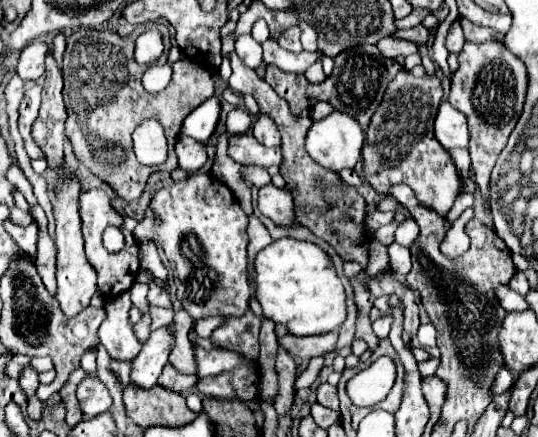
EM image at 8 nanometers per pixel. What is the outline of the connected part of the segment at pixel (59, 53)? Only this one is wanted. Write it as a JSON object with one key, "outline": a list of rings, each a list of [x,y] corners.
{"outline":[[[61,32],[61,34],[57,34],[57,36],[53,38],[52,52],[60,70],[62,70],[62,65],[63,65],[63,56],[65,52],[65,40],[67,40],[67,36],[65,36],[63,32]]]}

